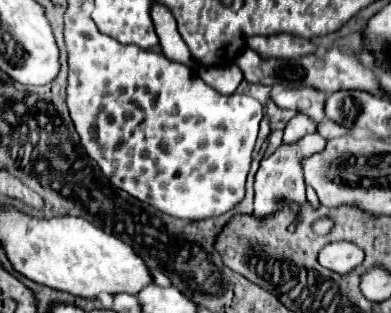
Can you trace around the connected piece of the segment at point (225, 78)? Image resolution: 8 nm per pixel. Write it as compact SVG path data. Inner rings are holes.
M230 64L230 66L210 66L210 68L202 66L202 68L198 68L198 76L208 86L218 90L220 94L236 92L240 82L244 80L242 72L240 72L240 68L236 64Z

